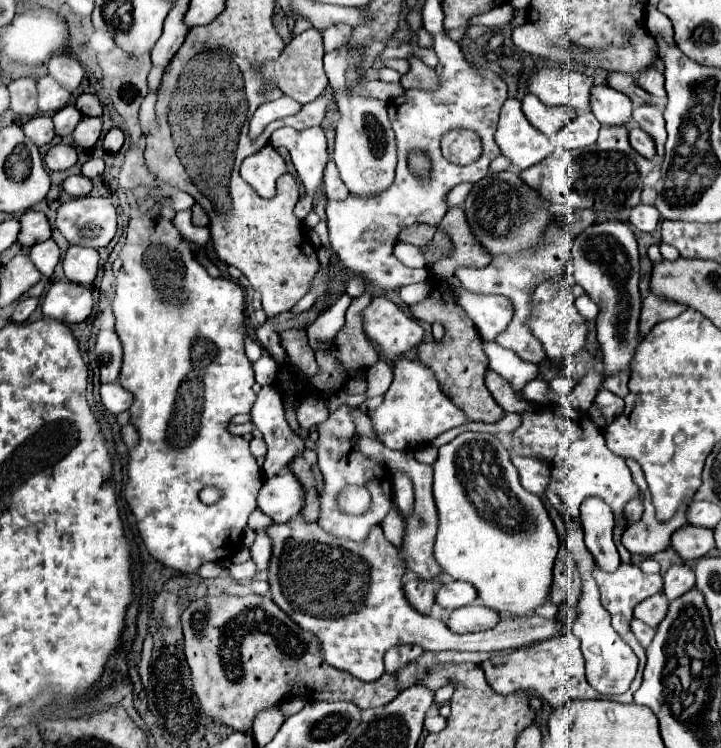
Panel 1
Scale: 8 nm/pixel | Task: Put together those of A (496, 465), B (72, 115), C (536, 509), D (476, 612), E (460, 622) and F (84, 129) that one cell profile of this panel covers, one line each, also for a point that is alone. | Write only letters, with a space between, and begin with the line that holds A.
A C
B
D E
F

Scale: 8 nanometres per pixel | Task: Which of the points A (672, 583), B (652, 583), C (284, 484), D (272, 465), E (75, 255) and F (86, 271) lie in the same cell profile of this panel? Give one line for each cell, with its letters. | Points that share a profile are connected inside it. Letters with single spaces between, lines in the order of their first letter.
A
B
C
D
E F

